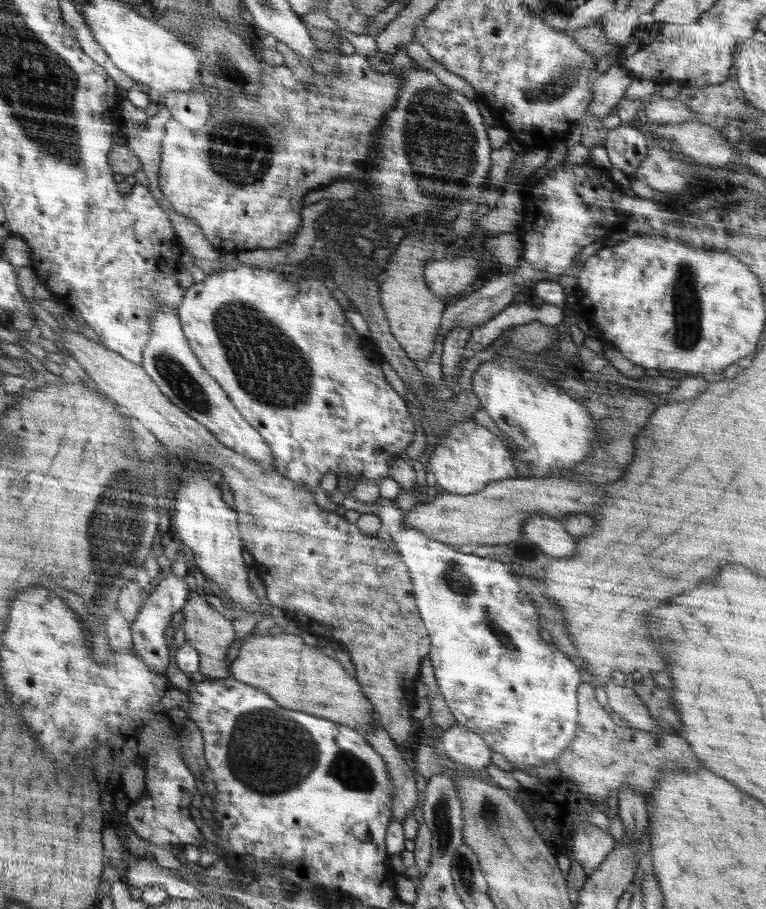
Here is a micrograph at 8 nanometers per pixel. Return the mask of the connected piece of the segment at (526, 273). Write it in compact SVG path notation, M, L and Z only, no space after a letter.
M520 260L517 266L518 268L515 272L494 277L489 281L485 280L485 283L478 290L447 304L438 328L438 334L446 336L458 325L470 325L474 330L492 319L506 306L513 304L515 300L522 299L521 292L526 286L532 286L533 282L536 284L542 279L552 280L552 278L548 278L548 274L536 270L534 266L530 266L524 260Z

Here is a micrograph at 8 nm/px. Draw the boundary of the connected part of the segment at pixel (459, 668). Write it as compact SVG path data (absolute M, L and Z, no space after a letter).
M380 496L375 515L395 542L402 562L414 580L414 597L419 616L430 638L429 660L449 711L459 725L484 739L492 752L502 754L518 770L554 760L576 738L579 712L576 692L582 684L578 668L555 646L542 640L538 612L517 582L517 574L497 556L465 554L434 540L416 527L406 527L406 512L392 499Z

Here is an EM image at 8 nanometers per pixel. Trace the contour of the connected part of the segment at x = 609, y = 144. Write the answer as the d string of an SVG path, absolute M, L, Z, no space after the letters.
M619 125L607 131L603 147L612 167L630 177L640 167L640 162L646 158L648 150L646 136L633 125Z

